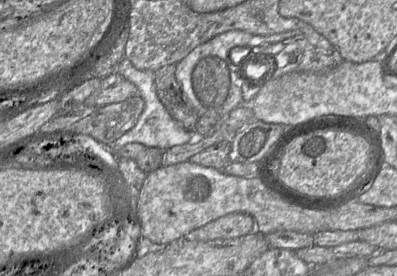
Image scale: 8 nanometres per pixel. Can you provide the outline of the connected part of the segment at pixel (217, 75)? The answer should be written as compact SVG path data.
M231 30L221 33L212 39L196 46L187 56L176 63L175 76L182 92L195 107L199 117L204 114L218 114L226 116L234 108L243 104L242 97L242 71L247 76L245 63L235 65L229 58L229 52L234 47L248 47L251 55L261 47L268 47L265 39L273 38L273 35L253 35L240 30Z

